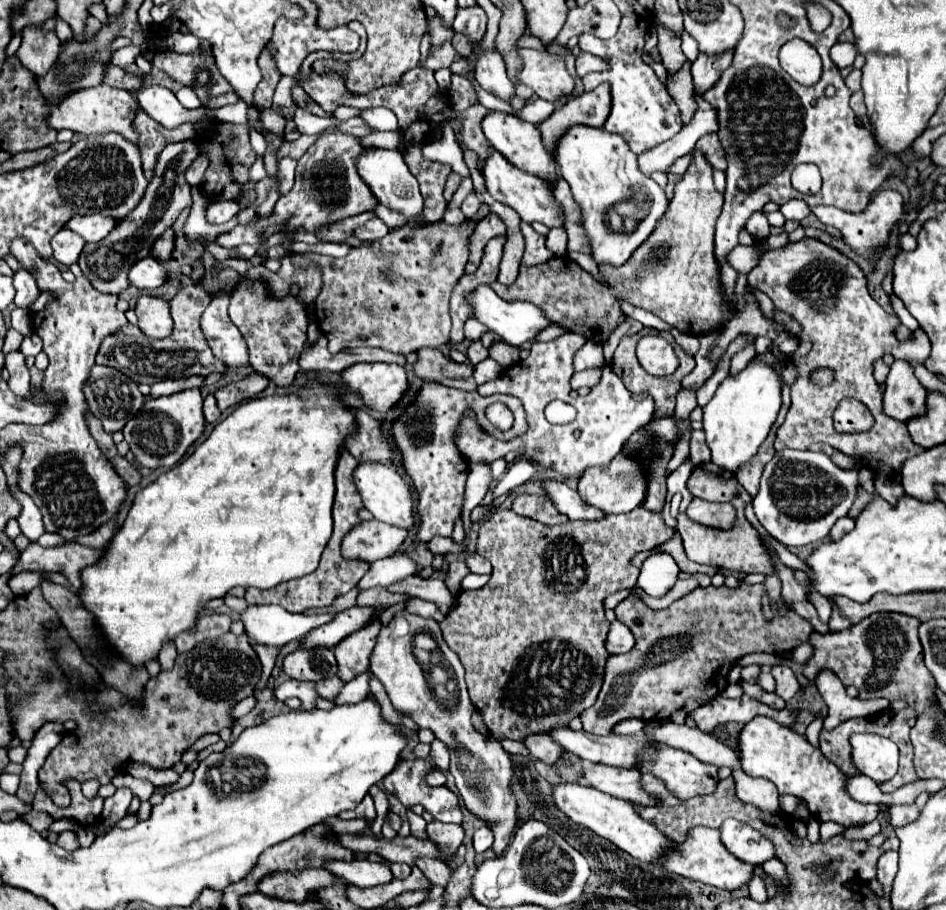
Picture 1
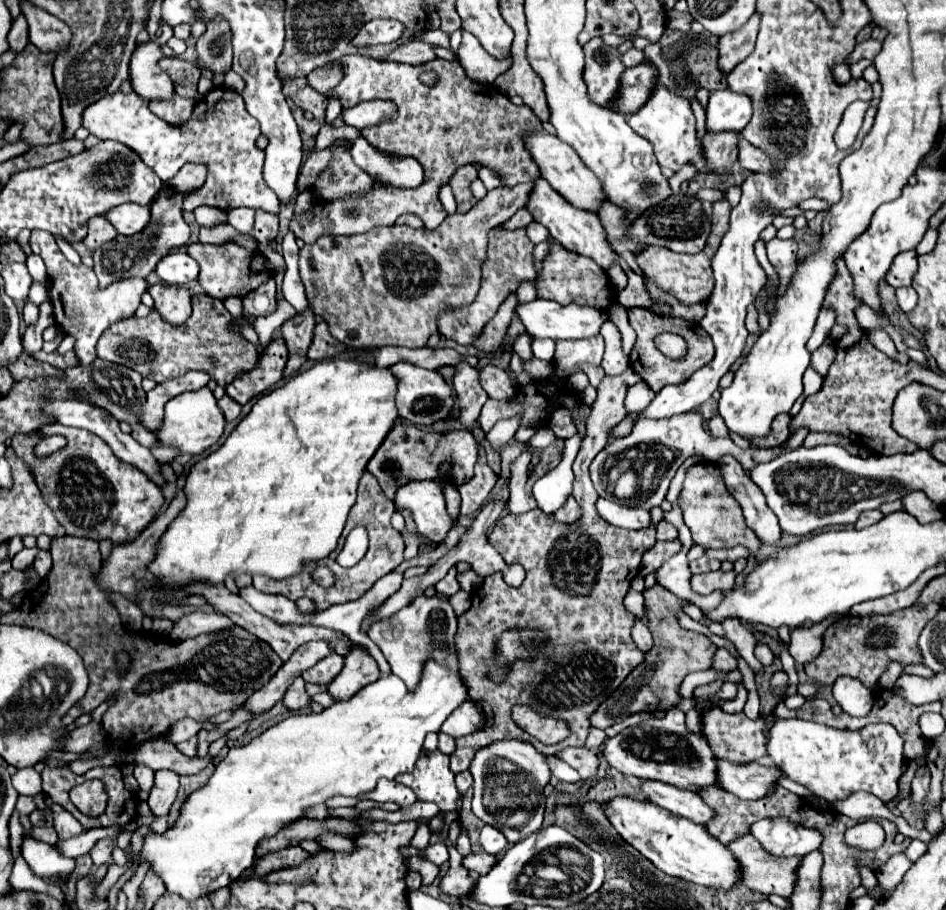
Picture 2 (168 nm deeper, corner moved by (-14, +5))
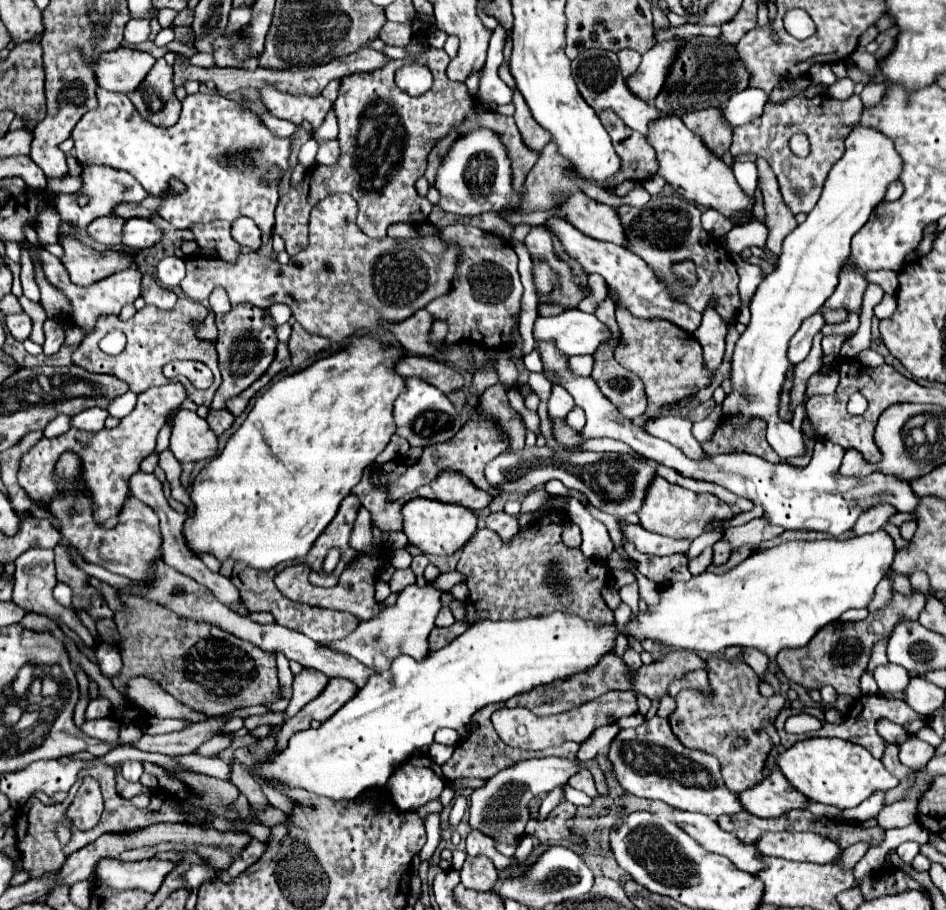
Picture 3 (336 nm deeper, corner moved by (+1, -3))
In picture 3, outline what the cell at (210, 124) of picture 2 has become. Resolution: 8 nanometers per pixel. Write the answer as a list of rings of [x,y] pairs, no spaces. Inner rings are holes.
[[[98,89],[96,111],[88,111],[76,123],[72,139],[78,153],[78,161],[82,165],[100,163],[110,165],[114,169],[124,169],[148,193],[163,197],[164,201],[158,209],[158,215],[176,229],[188,229],[192,223],[210,223],[216,219],[234,221],[238,215],[246,215],[254,219],[262,233],[272,231],[274,209],[278,203],[278,185],[264,185],[260,181],[260,173],[264,171],[264,165],[268,165],[268,161],[280,165],[280,169],[286,171],[290,139],[274,137],[264,125],[256,125],[256,117],[252,117],[252,113],[240,113],[240,109],[236,109],[236,101],[220,93],[188,95],[182,101],[182,113],[178,123],[172,127],[156,127],[136,113],[134,105],[126,95]],[[170,177],[178,177],[186,185],[186,191],[178,194],[170,192]]]

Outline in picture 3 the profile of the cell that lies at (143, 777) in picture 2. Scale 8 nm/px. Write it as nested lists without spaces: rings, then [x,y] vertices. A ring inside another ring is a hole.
[[[124,761],[122,763],[122,777],[126,781],[138,783],[138,779],[140,779],[142,773],[144,773],[144,769],[142,769],[142,763],[140,761]]]

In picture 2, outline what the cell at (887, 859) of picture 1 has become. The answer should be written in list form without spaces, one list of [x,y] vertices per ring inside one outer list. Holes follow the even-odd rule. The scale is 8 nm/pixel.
[[[913,839],[911,845],[905,849],[905,855],[911,859],[911,861],[917,861],[919,857],[923,857],[923,853],[927,853],[927,845],[919,839]]]

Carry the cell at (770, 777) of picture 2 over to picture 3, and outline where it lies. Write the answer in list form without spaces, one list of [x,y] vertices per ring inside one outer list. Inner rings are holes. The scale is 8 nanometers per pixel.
[[[774,769],[754,787],[742,791],[738,799],[740,805],[756,817],[778,817],[788,809],[802,809],[806,803],[806,797],[796,793],[796,789],[788,785],[786,777],[778,769]]]

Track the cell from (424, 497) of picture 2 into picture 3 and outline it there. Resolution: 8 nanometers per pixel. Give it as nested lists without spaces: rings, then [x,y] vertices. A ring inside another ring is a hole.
[[[416,497],[404,503],[402,515],[404,515],[404,535],[408,537],[408,543],[426,555],[428,553],[452,555],[458,547],[466,545],[476,531],[476,517],[472,515],[472,511],[454,503]]]

